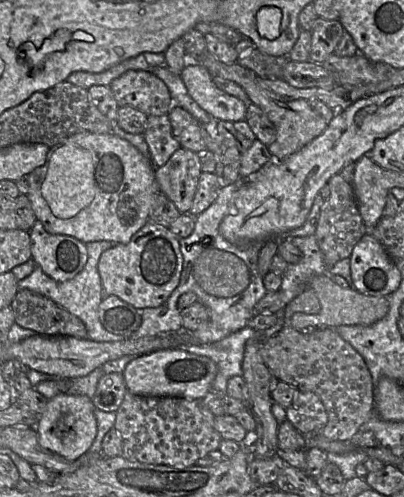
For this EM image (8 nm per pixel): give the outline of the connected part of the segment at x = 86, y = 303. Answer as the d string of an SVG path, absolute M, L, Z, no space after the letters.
M95 241L86 244L88 259L83 270L74 278L67 281L59 282L49 277L41 268L35 267L33 272L19 281L19 289L28 289L37 294L43 295L57 305L67 310L72 315L78 317L84 324L87 330L87 339L98 342L120 341L126 337L107 331L98 318L98 307L105 293L103 291L101 278L98 272L98 260L101 254L115 246L115 243L109 241Z

